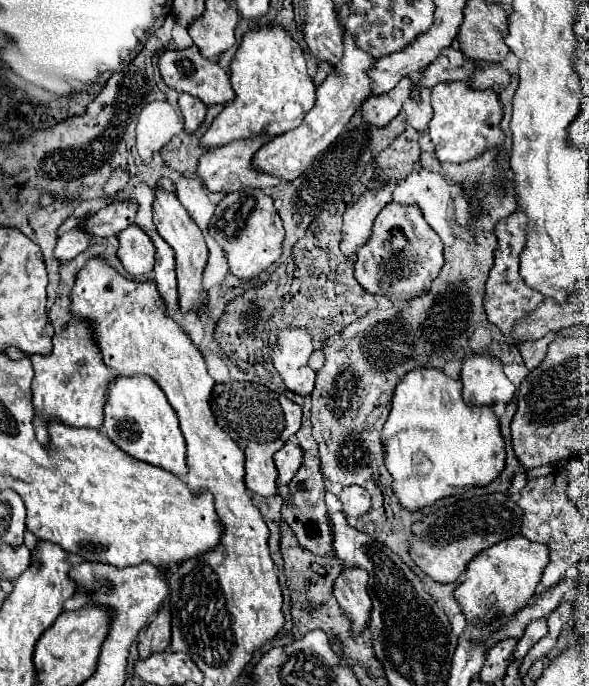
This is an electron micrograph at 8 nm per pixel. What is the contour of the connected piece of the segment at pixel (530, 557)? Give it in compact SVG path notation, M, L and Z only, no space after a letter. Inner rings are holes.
M524 535L508 537L486 551L480 551L466 569L466 581L456 589L456 599L462 607L462 613L468 621L490 617L494 611L506 613L512 617L534 595L536 585L540 583L542 571L548 563L548 547L528 541Z

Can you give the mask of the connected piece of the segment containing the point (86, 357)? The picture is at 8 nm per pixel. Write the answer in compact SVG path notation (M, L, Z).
M72 321L72 325L68 325L62 333L56 333L52 337L52 345L54 347L48 355L30 355L36 373L32 381L32 403L36 411L34 429L36 437L46 449L50 449L50 421L58 421L68 427L102 427L106 385L114 379L114 373L104 365L102 355L92 339L92 333L88 333L88 325L84 321Z

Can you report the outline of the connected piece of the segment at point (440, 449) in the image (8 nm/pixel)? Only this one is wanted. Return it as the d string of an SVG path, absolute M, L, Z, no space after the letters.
M470 353L462 365L462 381L448 377L442 369L418 367L404 375L404 379L398 383L392 397L392 409L382 431L382 445L386 451L386 469L394 477L394 495L406 509L420 509L442 497L456 493L462 495L470 488L488 485L500 475L504 469L504 439L500 435L498 417L492 409L484 409L484 405L494 405L496 401L508 403L516 391L502 367L502 361L488 353Z

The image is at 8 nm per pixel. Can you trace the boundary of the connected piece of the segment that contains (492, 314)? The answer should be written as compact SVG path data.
M514 211L512 215L504 217L496 225L496 237L498 237L498 249L494 253L494 267L490 269L490 277L486 281L486 295L484 295L484 309L488 315L488 321L494 323L508 341L514 341L512 329L516 329L516 321L524 317L524 313L532 313L540 301L544 301L542 293L536 293L530 289L518 273L520 267L520 253L526 245L526 213L524 211Z

